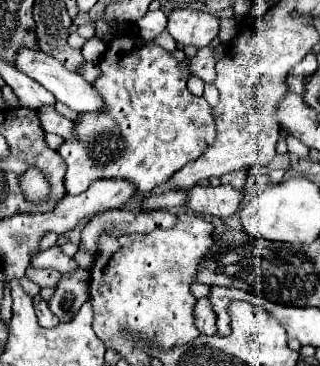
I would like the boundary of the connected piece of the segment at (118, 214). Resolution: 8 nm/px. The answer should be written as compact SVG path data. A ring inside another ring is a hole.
M113 209L95 215L81 233L81 243L85 249L95 255L97 237L101 231L107 231L111 235L123 235L123 233L151 233L153 229L169 229L175 223L175 215L163 209L153 211L127 211L127 209Z

